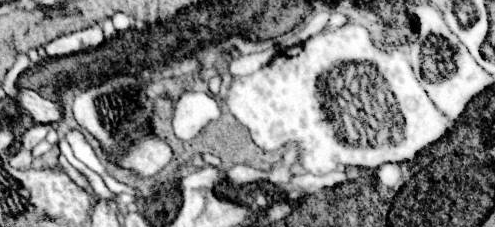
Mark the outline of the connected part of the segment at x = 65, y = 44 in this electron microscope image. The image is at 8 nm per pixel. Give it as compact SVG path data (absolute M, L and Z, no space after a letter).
M94 24L70 34L62 34L56 40L46 44L46 52L50 58L54 56L68 56L80 50L88 50L88 48L96 48L104 42L104 34L102 34L102 26Z

